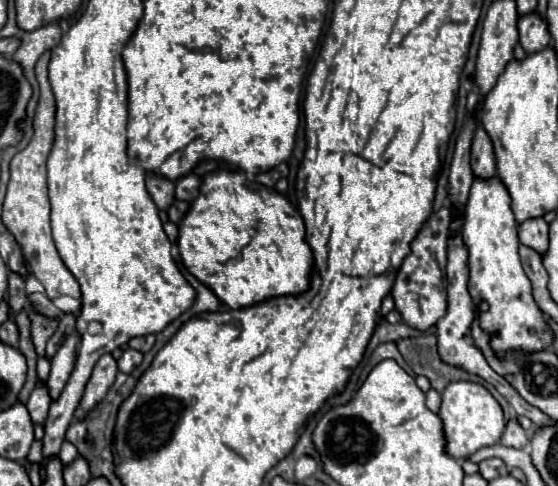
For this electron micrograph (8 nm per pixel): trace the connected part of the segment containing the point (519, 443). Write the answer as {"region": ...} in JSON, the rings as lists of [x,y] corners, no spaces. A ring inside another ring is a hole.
{"region":[[[508,419],[500,443],[502,443],[504,447],[522,449],[522,447],[528,445],[528,435],[526,435],[526,431],[520,427],[520,423],[518,423],[516,419]]]}

